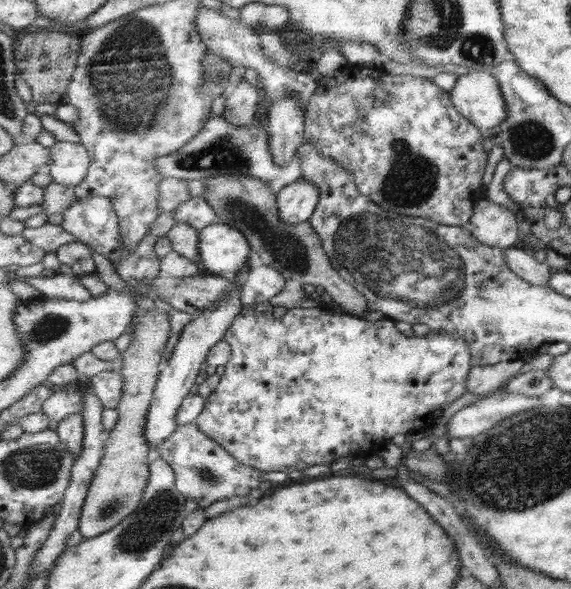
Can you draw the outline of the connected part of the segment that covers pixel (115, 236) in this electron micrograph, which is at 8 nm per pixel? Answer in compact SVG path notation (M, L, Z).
M109 197L76 198L76 201L62 216L64 230L72 233L80 242L84 242L94 251L108 258L114 265L116 273L130 286L143 286L146 280L153 281L155 277L162 275L161 259L155 250L156 242L180 223L176 220L173 210L169 213L162 213L140 245L134 249L127 249L123 245L123 237L121 237L120 219Z

